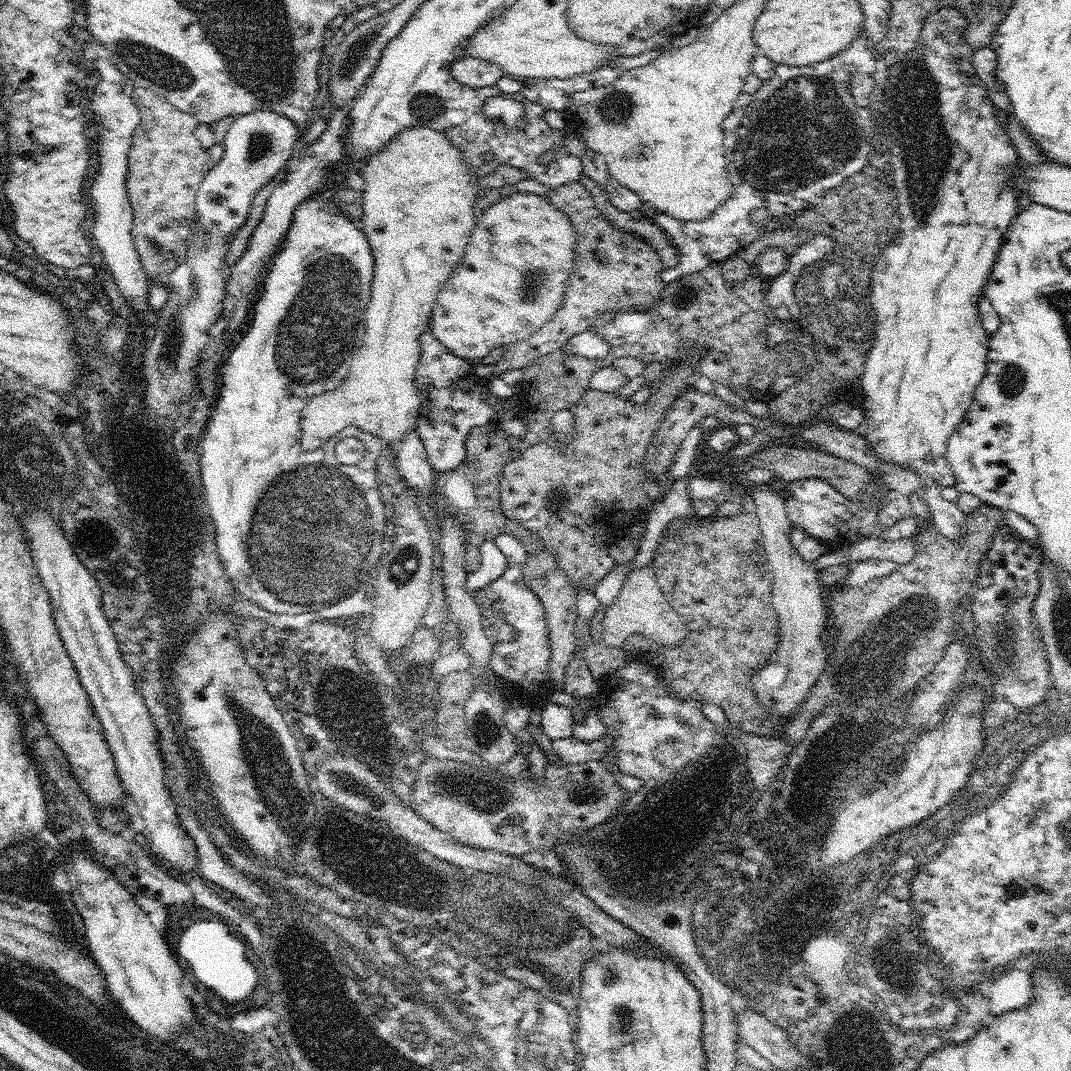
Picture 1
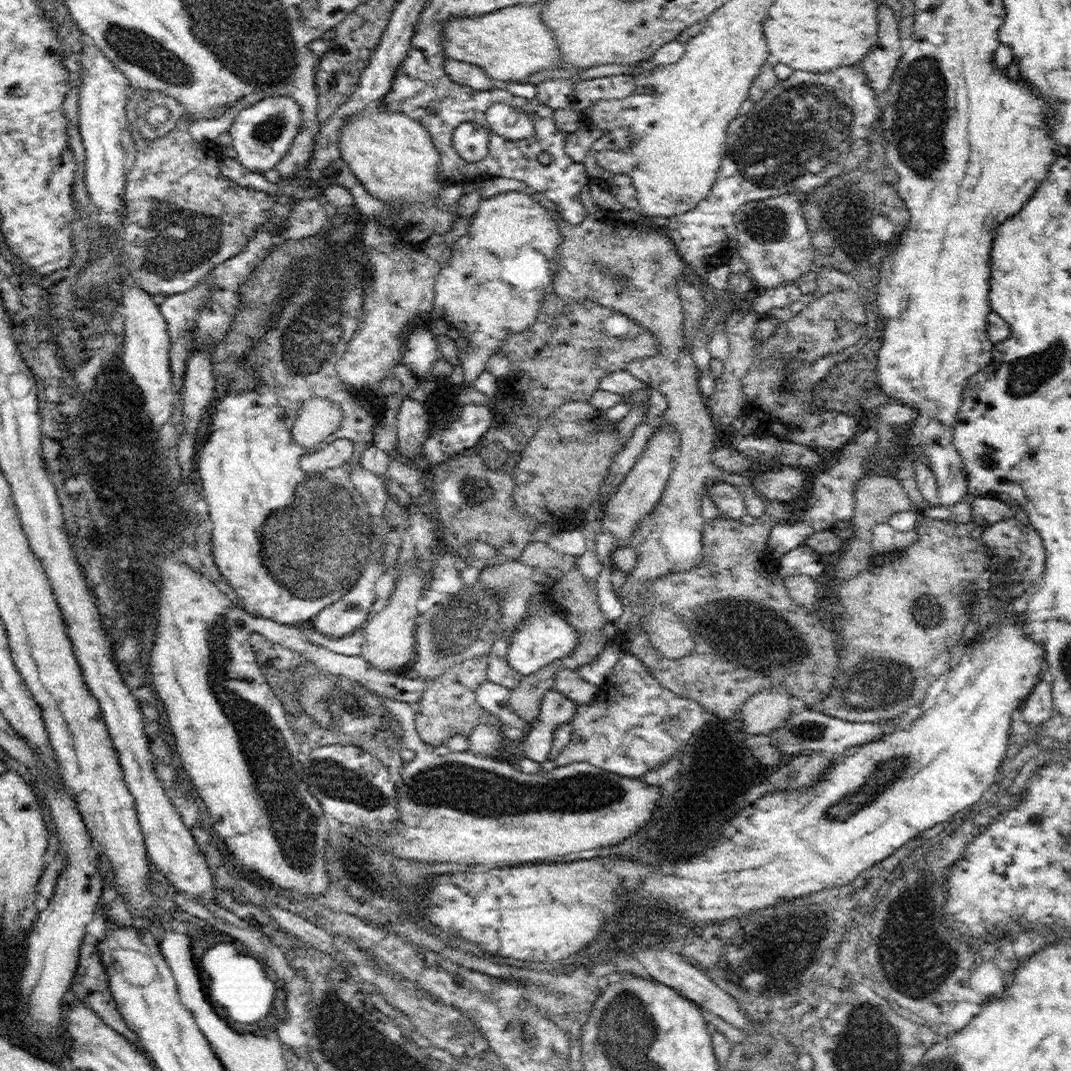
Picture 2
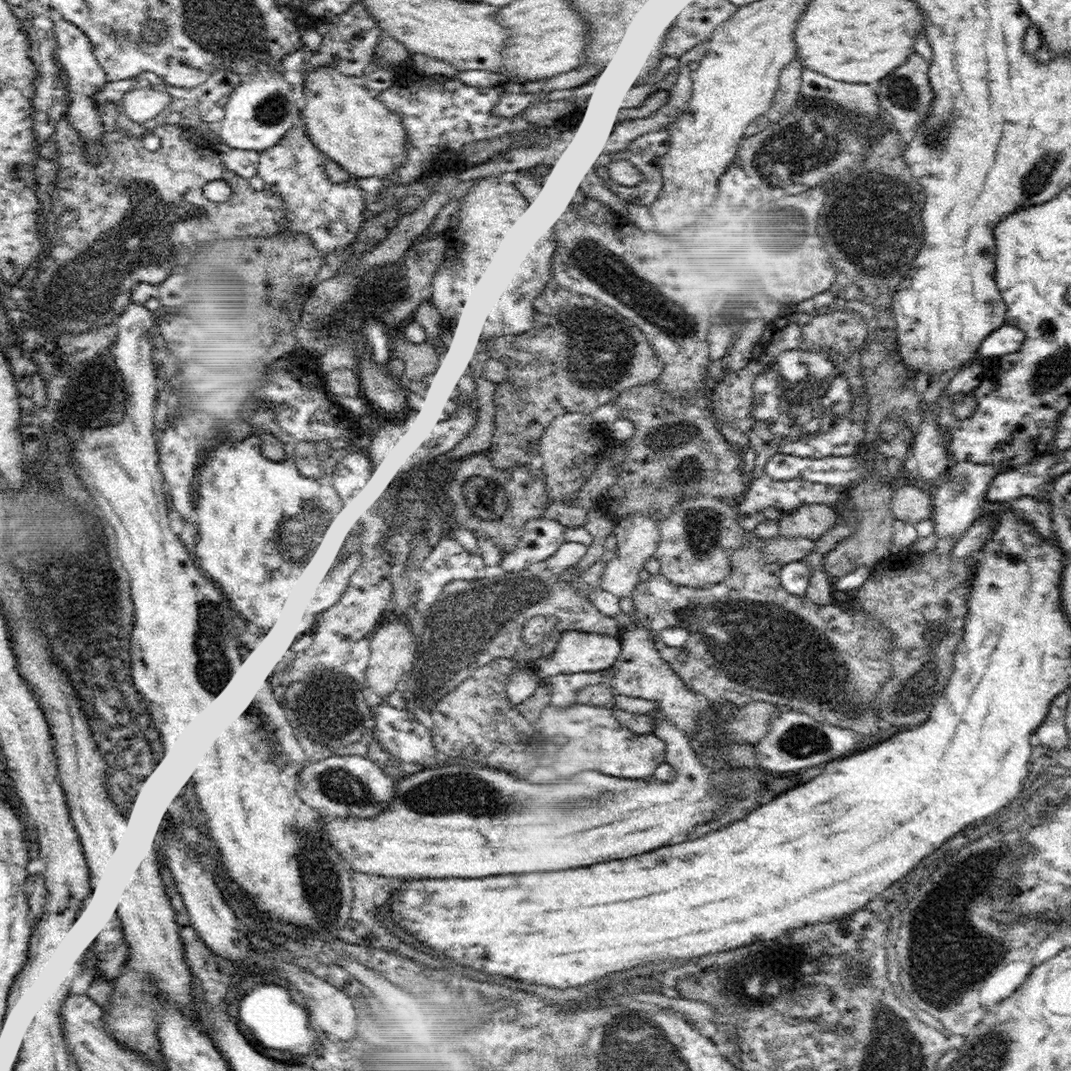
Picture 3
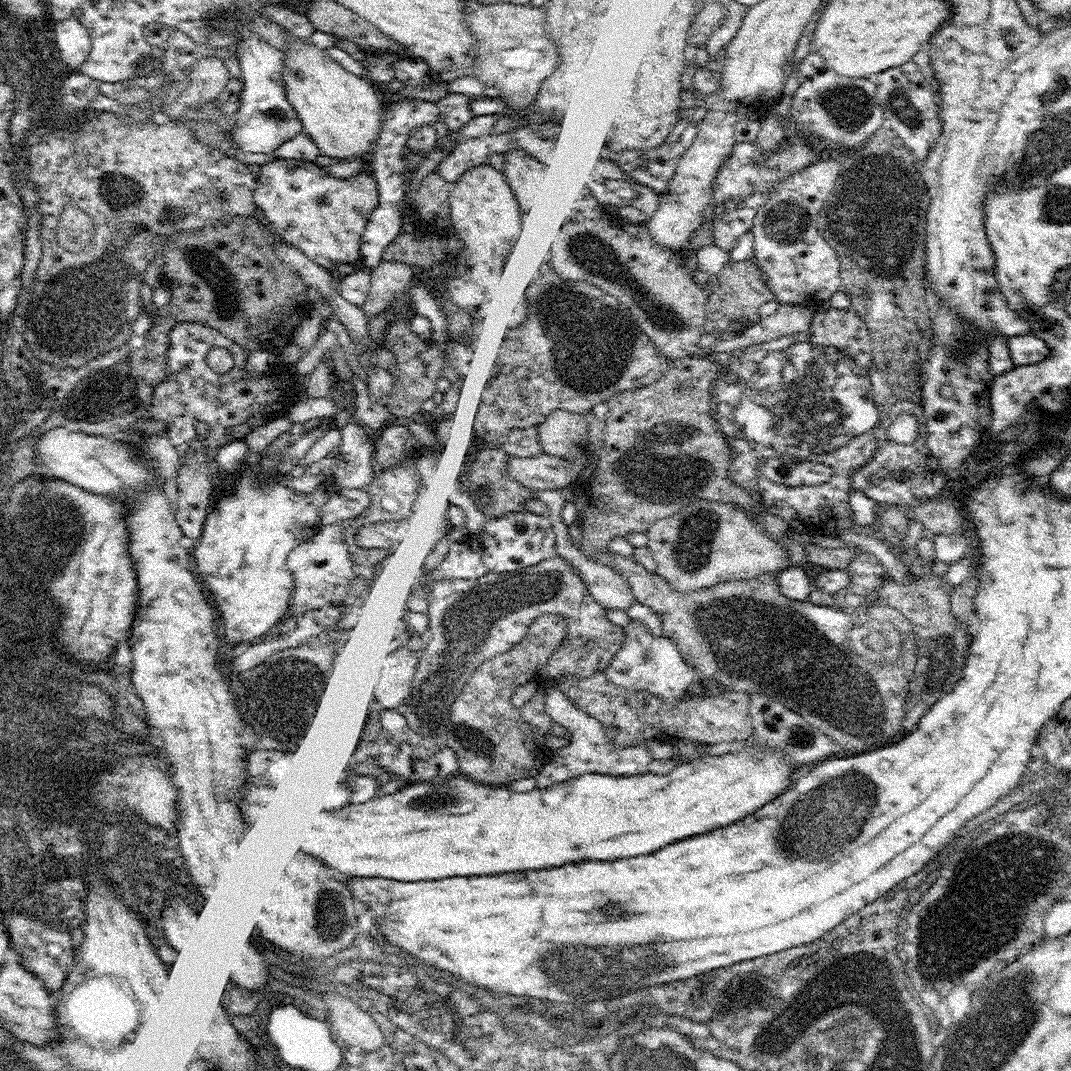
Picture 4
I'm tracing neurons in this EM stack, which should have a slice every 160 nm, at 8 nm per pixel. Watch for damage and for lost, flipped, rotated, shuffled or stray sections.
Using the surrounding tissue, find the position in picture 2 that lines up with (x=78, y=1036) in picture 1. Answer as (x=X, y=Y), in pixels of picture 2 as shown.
(x=78, y=1036)

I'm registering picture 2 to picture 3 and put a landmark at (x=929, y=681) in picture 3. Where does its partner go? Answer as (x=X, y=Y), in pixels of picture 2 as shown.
(x=918, y=674)

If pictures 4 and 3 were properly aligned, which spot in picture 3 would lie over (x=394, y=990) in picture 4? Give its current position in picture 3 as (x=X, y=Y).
(x=393, y=993)

